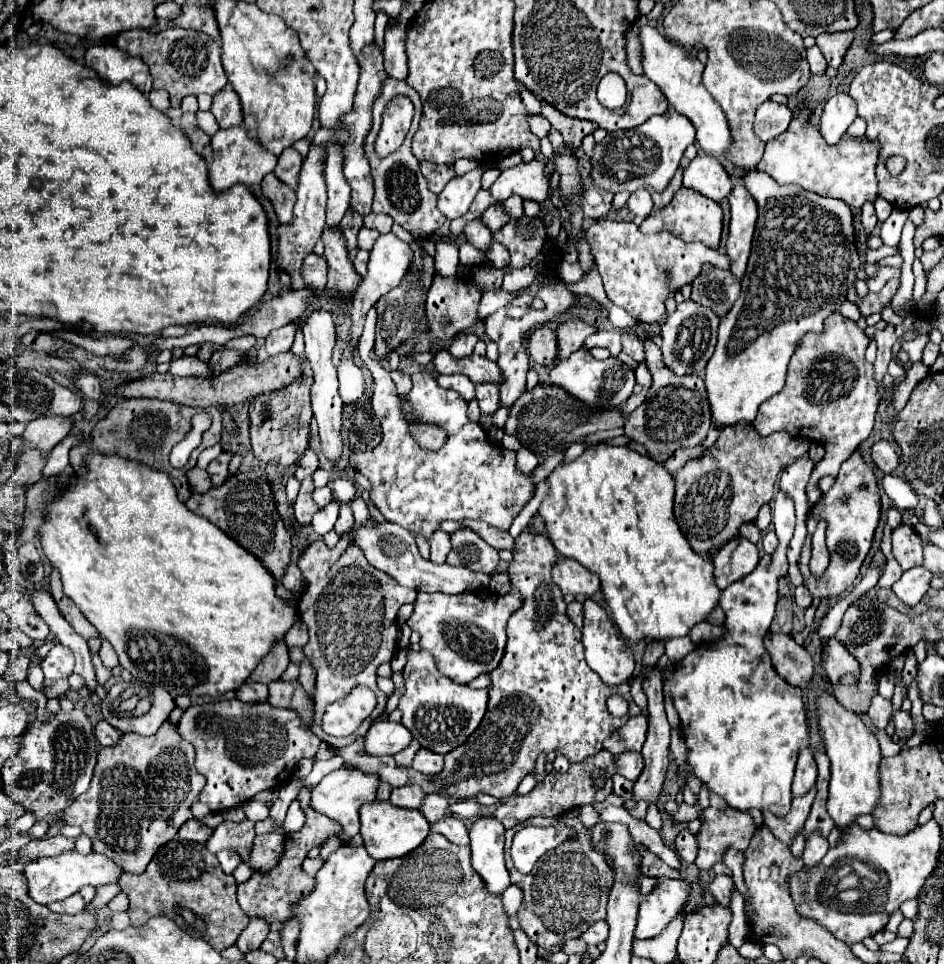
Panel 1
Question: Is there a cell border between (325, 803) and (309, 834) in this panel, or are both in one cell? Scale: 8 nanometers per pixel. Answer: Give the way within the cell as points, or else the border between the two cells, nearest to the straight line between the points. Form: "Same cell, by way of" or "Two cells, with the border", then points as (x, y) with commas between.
Two cells, with the border (312, 787), (310, 807), (335, 819), (342, 825), (343, 831), (339, 837)

